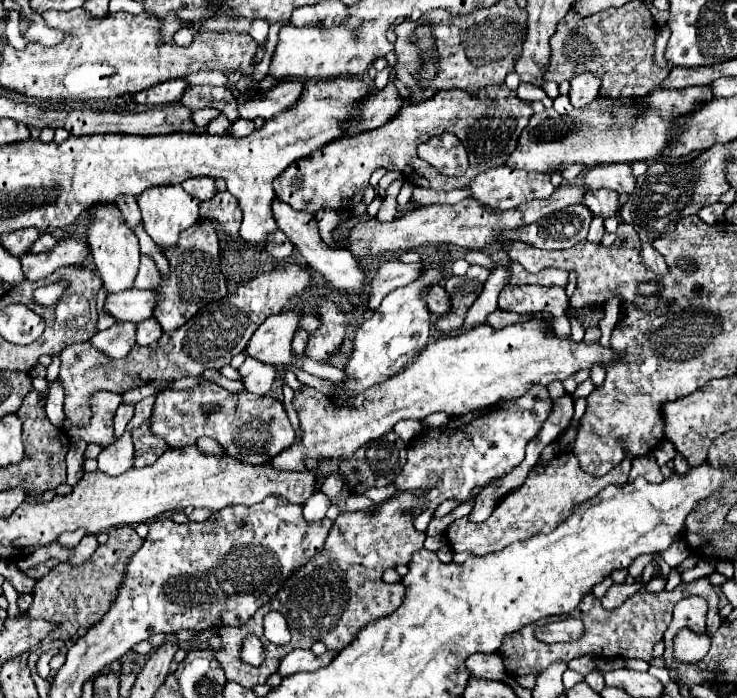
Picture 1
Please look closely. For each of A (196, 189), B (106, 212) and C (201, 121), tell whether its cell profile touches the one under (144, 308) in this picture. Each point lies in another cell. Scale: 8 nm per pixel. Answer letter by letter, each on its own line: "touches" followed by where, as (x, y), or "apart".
A: apart
B: touches (120, 290)
C: apart

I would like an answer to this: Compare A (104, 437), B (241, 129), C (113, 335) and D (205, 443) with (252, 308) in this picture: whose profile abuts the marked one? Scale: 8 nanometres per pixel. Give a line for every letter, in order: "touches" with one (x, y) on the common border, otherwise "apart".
A: touches (90, 397)
B: apart
C: touches (107, 354)
D: apart

